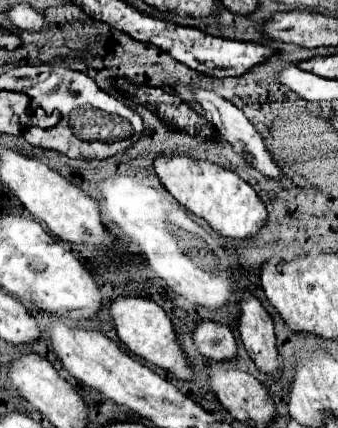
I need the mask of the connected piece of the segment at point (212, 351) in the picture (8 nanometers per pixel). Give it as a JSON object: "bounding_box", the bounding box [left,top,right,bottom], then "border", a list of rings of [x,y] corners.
{"bounding_box":[193,321,237,361],"border":[[[201,321],[193,333],[193,341],[201,355],[221,361],[231,361],[237,355],[237,343],[235,335],[227,325],[213,323],[213,321]]]}

